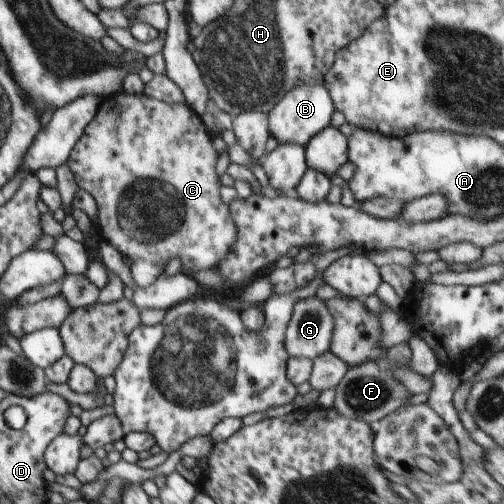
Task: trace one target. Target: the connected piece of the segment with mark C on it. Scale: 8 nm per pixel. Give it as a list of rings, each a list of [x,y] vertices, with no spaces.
[[[125,91],[114,92],[110,96],[101,98],[94,120],[86,126],[84,134],[80,136],[80,140],[72,148],[67,165],[70,167],[78,187],[86,190],[98,206],[98,224],[95,227],[98,234],[100,234],[100,240],[104,242],[105,247],[117,249],[128,261],[133,282],[140,288],[146,288],[154,284],[154,281],[164,273],[166,264],[174,258],[178,257],[181,260],[184,270],[196,274],[200,270],[214,271],[215,268],[218,268],[218,262],[222,258],[226,258],[230,248],[234,248],[238,230],[236,230],[236,224],[232,220],[229,206],[224,204],[220,197],[221,180],[216,171],[218,156],[210,132],[206,129],[200,116],[194,113],[186,103],[166,103],[145,96],[143,93],[127,94]]]

